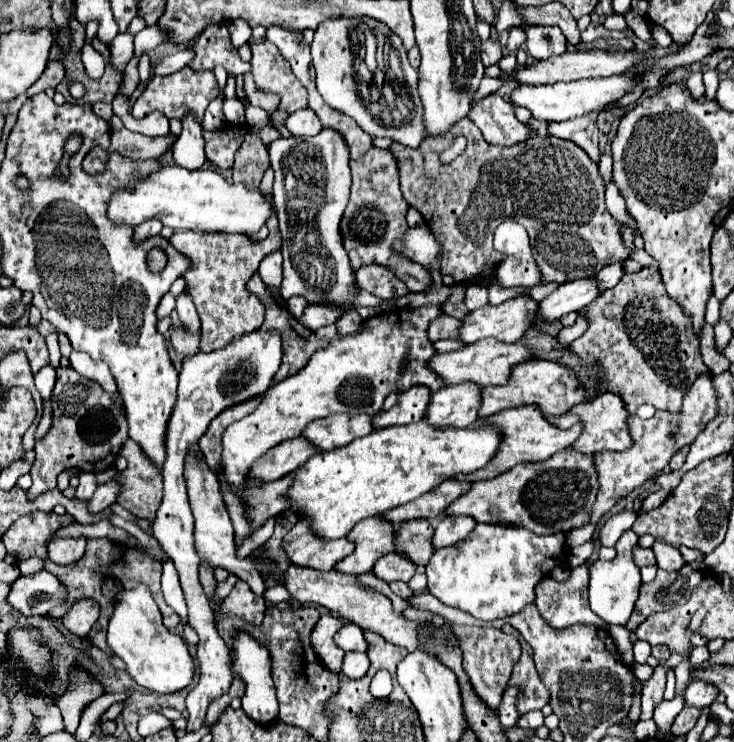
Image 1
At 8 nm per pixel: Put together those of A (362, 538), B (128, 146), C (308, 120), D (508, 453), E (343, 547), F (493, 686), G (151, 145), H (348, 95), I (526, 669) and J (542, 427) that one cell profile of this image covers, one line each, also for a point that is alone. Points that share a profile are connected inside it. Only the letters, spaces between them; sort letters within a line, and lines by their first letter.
A
B G
C
D J
E
F
H
I

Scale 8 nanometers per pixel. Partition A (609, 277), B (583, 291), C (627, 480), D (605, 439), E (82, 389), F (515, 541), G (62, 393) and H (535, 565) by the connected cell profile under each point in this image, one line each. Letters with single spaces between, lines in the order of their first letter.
A
B
C
D
E G
F H

